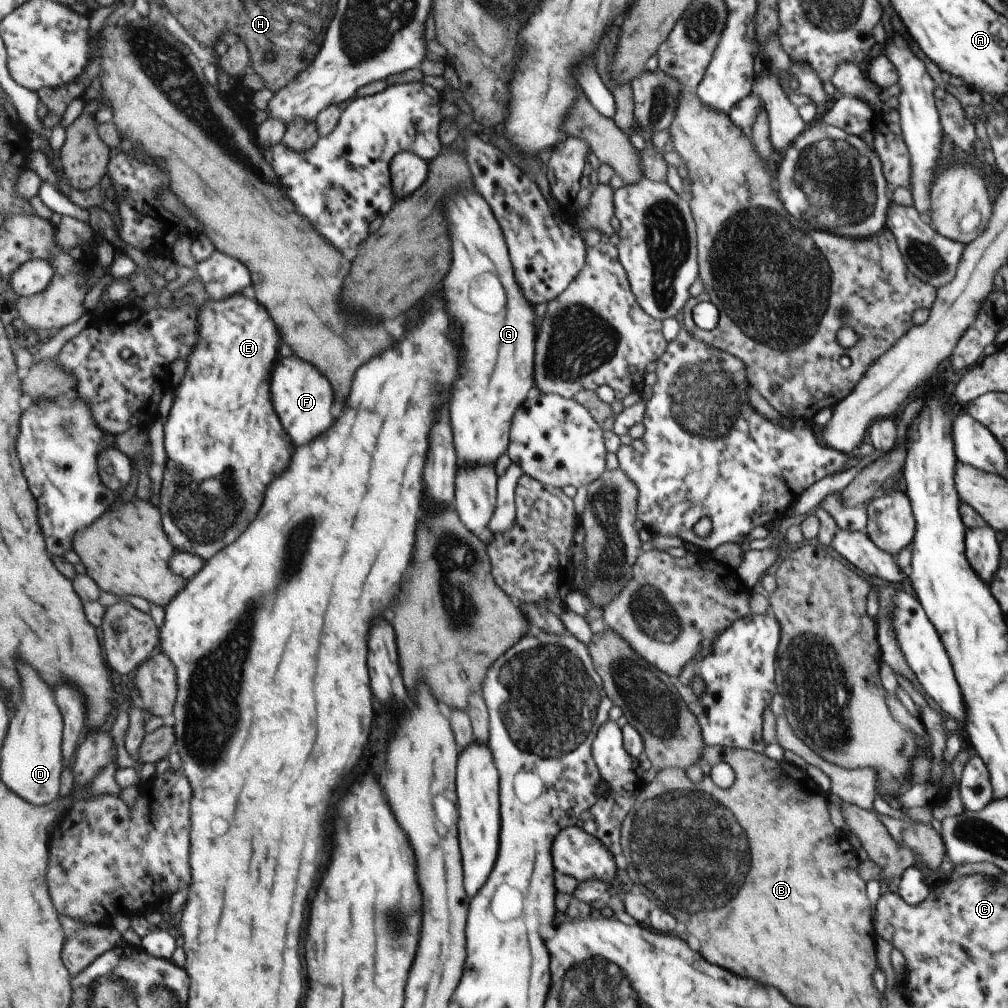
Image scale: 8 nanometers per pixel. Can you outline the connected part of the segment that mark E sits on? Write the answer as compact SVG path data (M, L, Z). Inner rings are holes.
M241 294L233 295L222 301L209 299L207 304L201 307L198 331L199 340L196 349L188 358L187 376L184 375L179 384L179 388L175 394L175 401L173 402L166 425L164 426L168 461L161 491L161 500L157 502L157 505L162 512L162 521L167 536L171 536L171 542L173 542L174 547L181 552L193 553L194 555L200 556L207 562L209 559L213 559L213 556L217 552L221 552L223 548L227 548L229 544L233 544L249 528L249 524L257 518L269 484L289 468L289 464L293 460L293 454L295 454L295 444L293 444L291 436L285 432L285 428L281 426L281 420L279 420L279 416L277 416L277 412L273 408L273 402L271 402L271 390L269 390L269 386L271 386L271 378L274 374L273 366L280 359L277 350L279 350L279 344L281 344L281 334L279 334L279 330L277 330L277 326L273 322L273 318L269 316L269 312L259 302L249 300L249 298L245 298ZM217 482L219 482L219 486L215 486L215 494L225 490L225 496L209 496L209 492L201 490L201 486L205 486L205 484L217 484Z

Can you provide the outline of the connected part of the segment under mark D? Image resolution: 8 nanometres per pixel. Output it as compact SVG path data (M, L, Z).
M21 664L23 672L23 698L15 716L11 718L11 732L7 732L7 744L3 744L3 782L27 802L45 806L59 799L61 772L63 772L64 741L63 714L55 702L53 688L39 676L29 664Z

